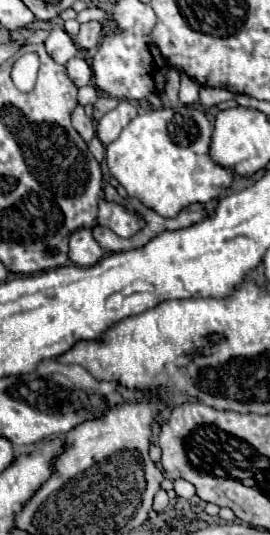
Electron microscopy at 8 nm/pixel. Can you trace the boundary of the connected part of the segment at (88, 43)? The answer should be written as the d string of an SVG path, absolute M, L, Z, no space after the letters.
M90 21L90 23L80 25L76 41L82 49L94 49L100 39L102 39L102 25L98 21Z

